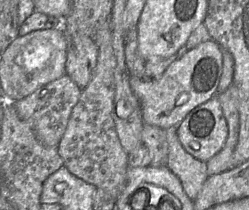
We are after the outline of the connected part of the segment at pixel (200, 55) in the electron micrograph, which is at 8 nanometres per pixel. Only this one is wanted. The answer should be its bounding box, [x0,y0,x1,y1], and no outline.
[129,39,222,129]

